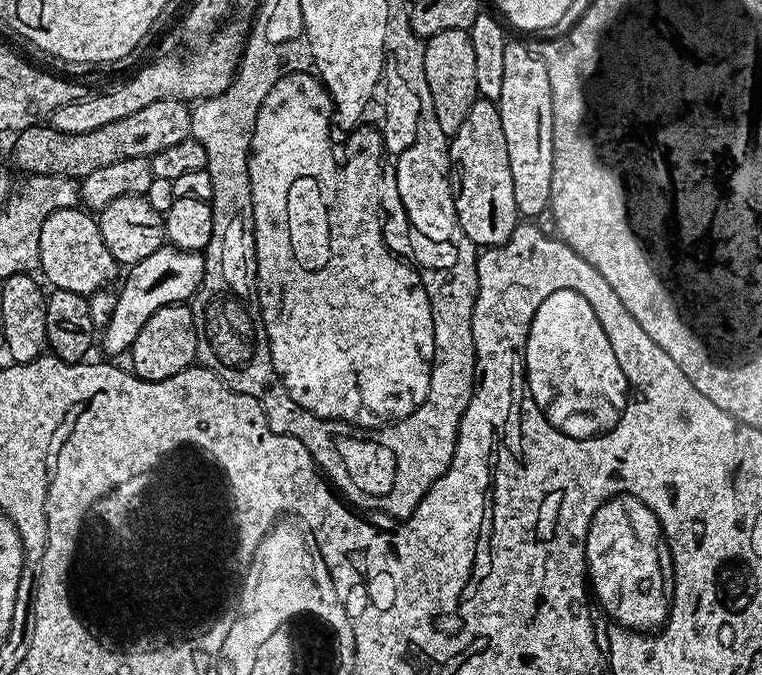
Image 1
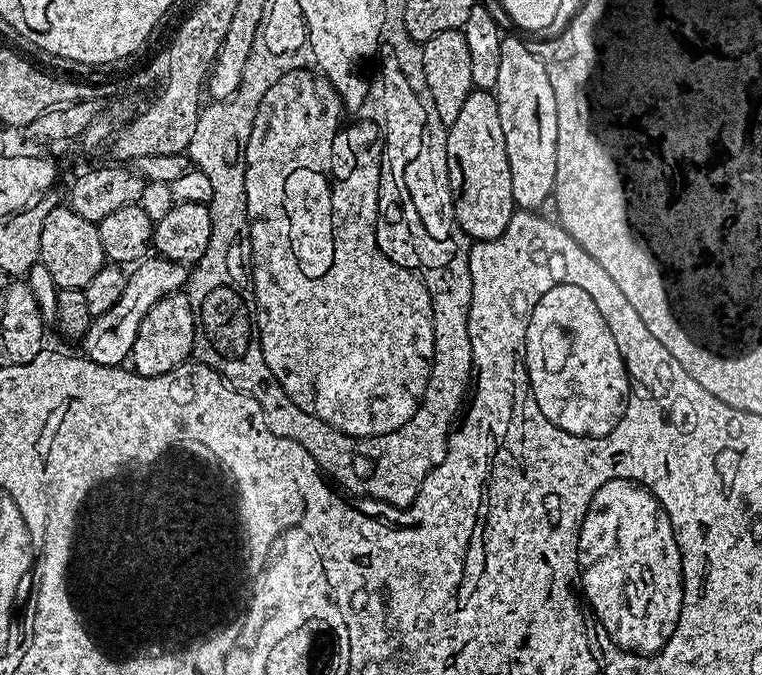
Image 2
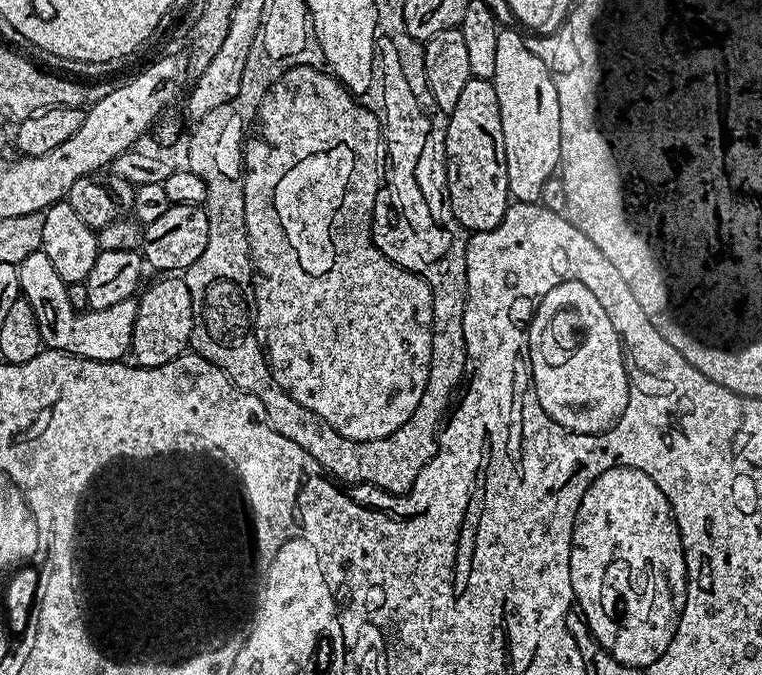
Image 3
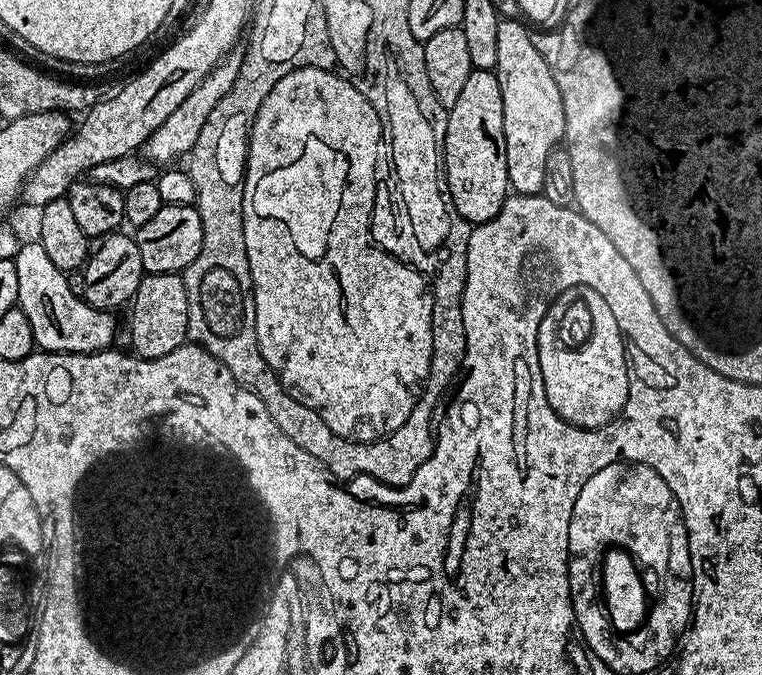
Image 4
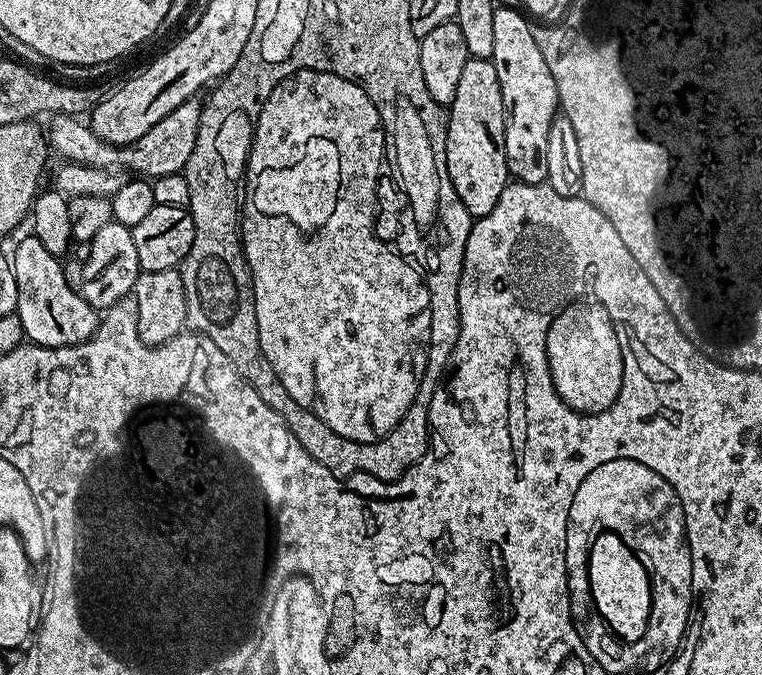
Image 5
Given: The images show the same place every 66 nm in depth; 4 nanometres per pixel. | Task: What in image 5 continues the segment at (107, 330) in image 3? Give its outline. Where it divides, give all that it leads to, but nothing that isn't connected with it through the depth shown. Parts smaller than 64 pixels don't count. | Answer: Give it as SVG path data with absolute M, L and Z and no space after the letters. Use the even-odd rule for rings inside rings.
M31 234L16 244L16 253L11 253L14 278L18 282L16 315L21 319L22 330L31 343L47 348L65 348L71 344L83 344L91 340L100 326L101 317L91 308L81 294L66 286L63 263L38 238Z

